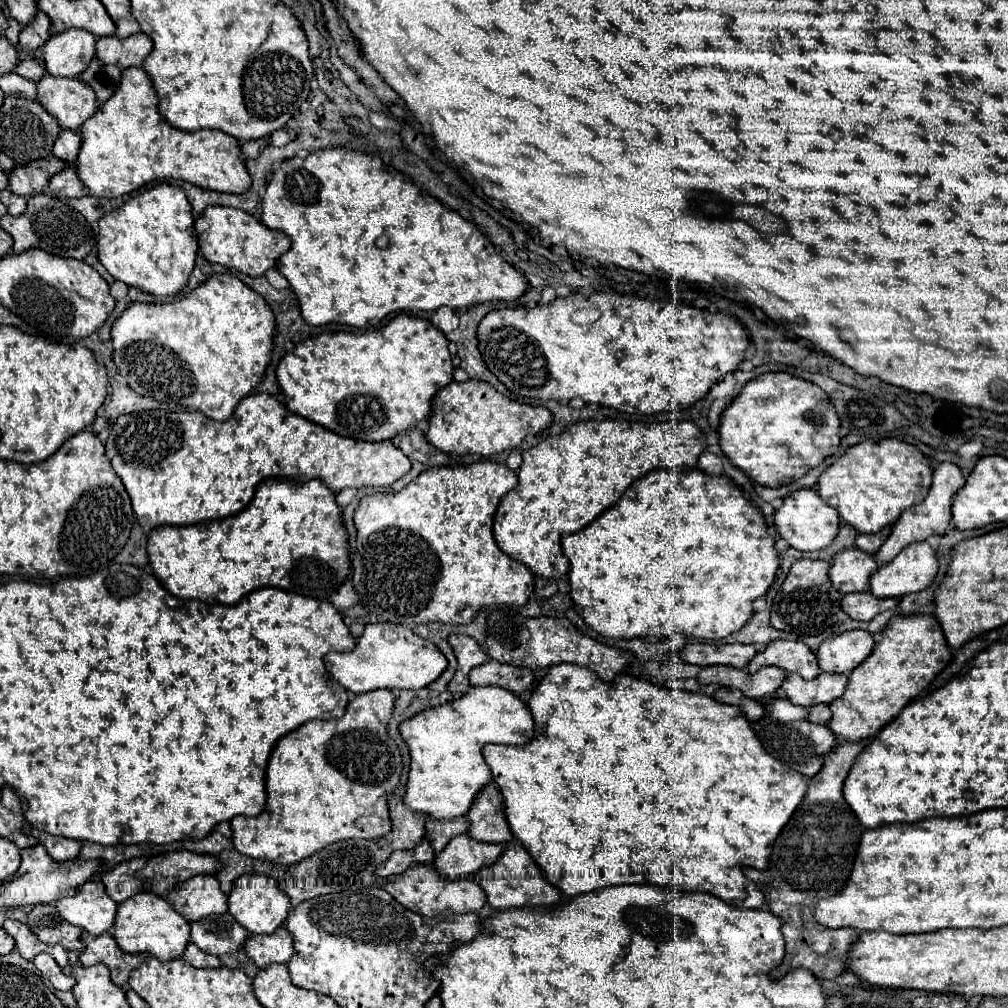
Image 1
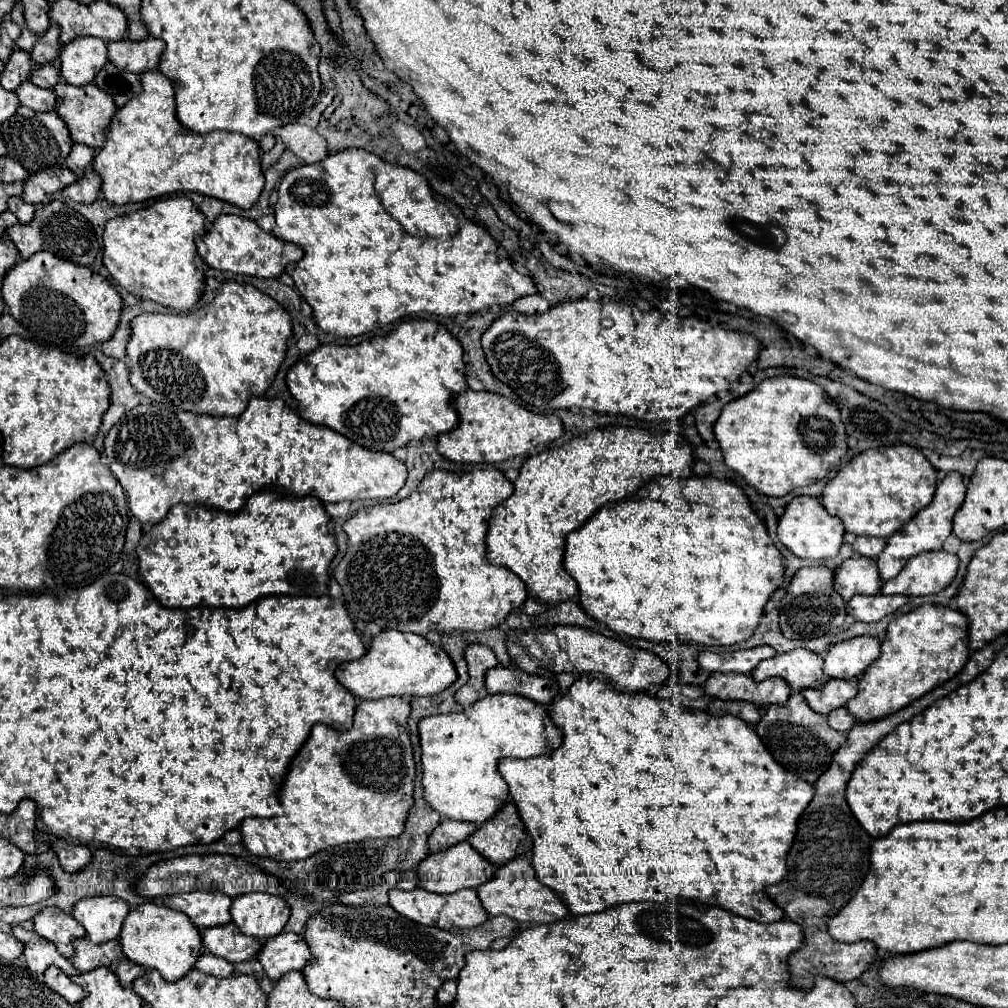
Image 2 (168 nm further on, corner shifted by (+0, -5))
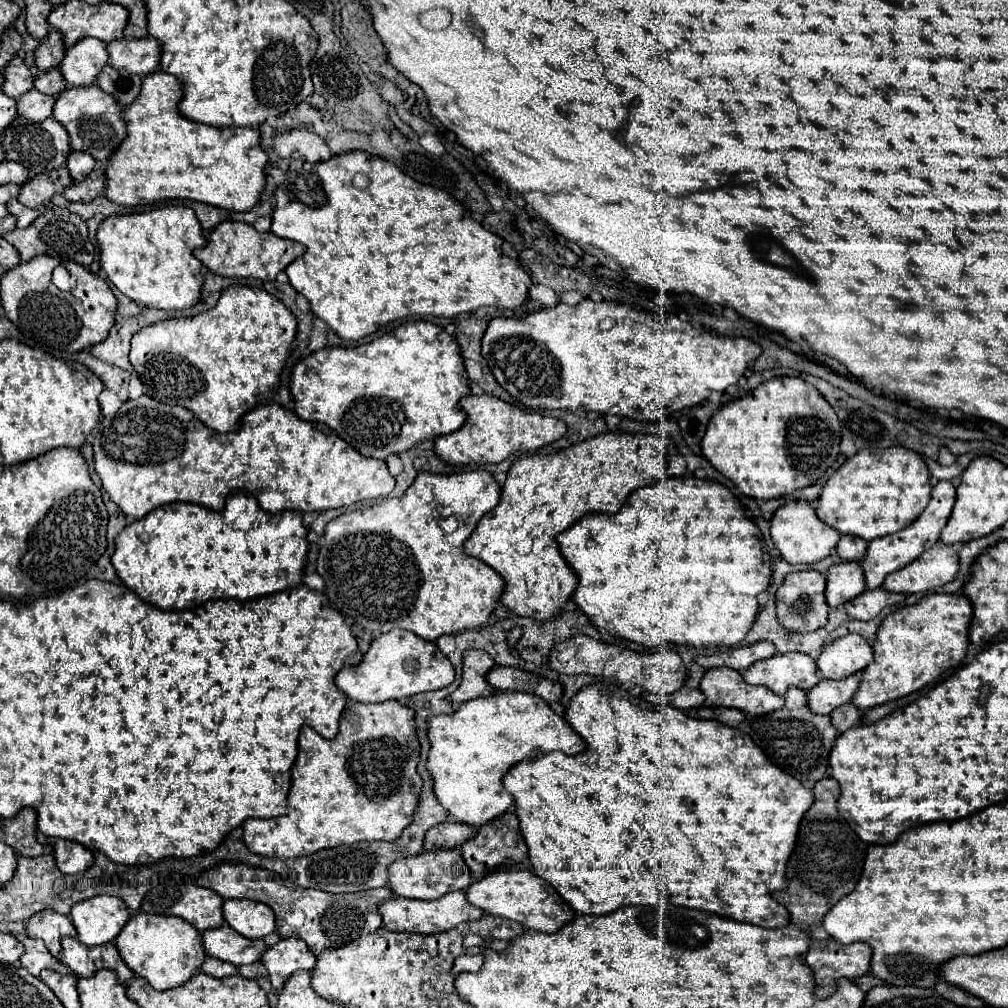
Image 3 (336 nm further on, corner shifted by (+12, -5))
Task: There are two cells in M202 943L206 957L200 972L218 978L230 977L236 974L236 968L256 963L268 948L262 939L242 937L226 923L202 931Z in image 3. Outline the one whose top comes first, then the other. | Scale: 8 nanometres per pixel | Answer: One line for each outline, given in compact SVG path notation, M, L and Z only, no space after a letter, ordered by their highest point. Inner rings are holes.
M228 924L202 931L202 943L206 956L232 963L235 968L260 960L268 946L262 939L242 937Z
M206 956L201 964L200 972L212 975L212 977L222 978L236 974L236 968L232 963L226 963L225 961L221 961L221 959Z

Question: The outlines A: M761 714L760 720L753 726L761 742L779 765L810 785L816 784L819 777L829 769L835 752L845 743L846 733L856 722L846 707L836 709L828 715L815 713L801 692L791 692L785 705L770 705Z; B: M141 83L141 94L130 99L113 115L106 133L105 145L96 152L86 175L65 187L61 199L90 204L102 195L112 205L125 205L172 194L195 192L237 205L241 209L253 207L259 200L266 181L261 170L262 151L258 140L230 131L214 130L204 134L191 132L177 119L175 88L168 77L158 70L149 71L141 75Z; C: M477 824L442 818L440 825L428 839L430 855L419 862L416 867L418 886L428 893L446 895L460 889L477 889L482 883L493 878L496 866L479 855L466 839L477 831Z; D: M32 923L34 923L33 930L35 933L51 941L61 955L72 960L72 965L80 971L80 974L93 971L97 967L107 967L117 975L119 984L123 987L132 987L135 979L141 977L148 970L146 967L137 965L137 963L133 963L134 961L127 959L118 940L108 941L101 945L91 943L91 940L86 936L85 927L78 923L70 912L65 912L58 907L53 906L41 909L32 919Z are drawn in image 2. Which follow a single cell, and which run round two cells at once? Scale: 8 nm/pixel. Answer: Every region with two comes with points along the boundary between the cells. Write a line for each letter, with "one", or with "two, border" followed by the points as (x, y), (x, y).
A: two, border (826, 715), (828, 723), (845, 734)
B: two, border (90, 167), (101, 179), (101, 194)
C: two, border (466, 840), (461, 840), (443, 850), (430, 852)
D: two, border (85, 936), (77, 937), (72, 942), (74, 950), (72, 959)

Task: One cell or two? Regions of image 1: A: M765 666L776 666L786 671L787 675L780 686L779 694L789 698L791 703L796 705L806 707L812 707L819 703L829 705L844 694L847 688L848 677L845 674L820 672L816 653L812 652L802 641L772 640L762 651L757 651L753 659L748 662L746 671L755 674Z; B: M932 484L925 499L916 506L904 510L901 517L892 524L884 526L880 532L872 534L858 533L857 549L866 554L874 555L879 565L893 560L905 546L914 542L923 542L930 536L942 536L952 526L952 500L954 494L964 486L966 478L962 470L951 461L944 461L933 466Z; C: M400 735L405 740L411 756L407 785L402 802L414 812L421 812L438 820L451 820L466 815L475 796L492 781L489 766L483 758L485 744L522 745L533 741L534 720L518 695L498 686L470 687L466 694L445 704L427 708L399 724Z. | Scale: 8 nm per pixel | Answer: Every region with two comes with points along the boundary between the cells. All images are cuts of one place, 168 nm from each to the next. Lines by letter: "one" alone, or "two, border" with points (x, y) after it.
A: two, border (820, 673), (811, 679), (805, 679), (794, 672), (787, 674)
B: two, border (891, 526), (888, 535), (874, 555)
C: one

